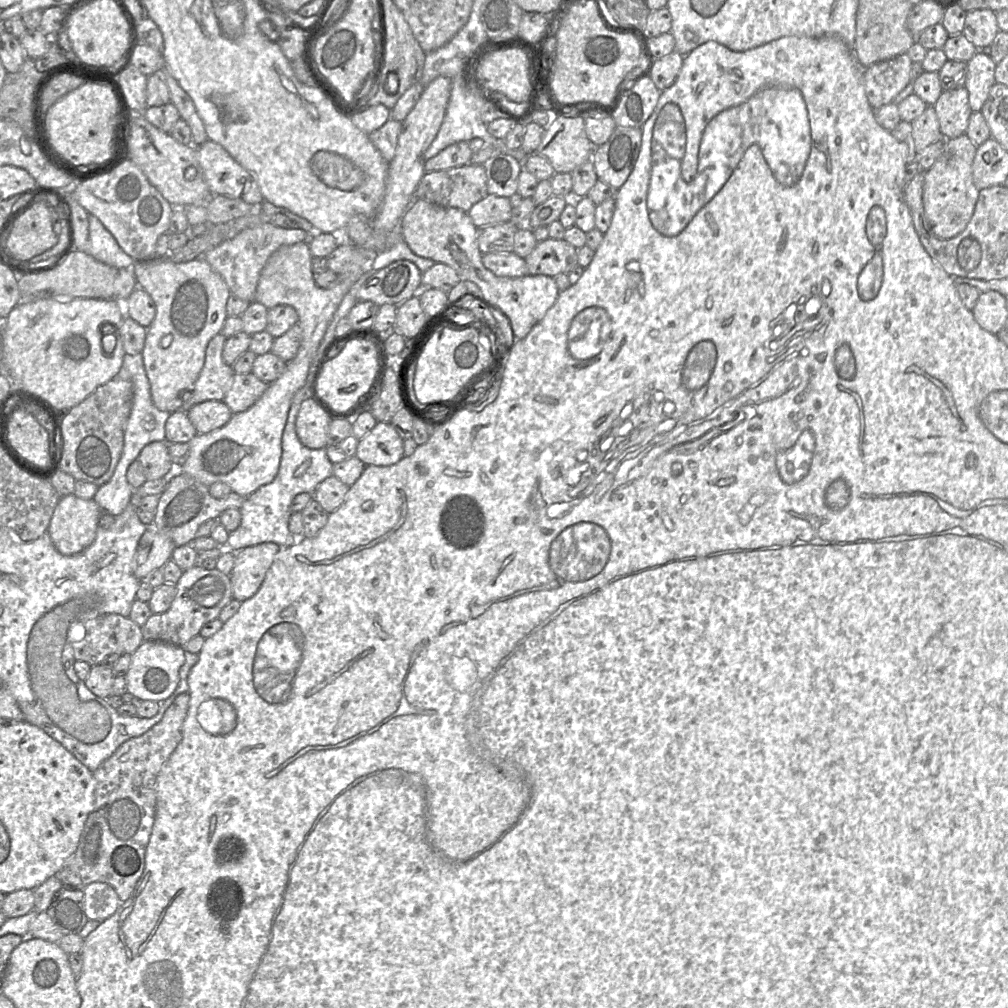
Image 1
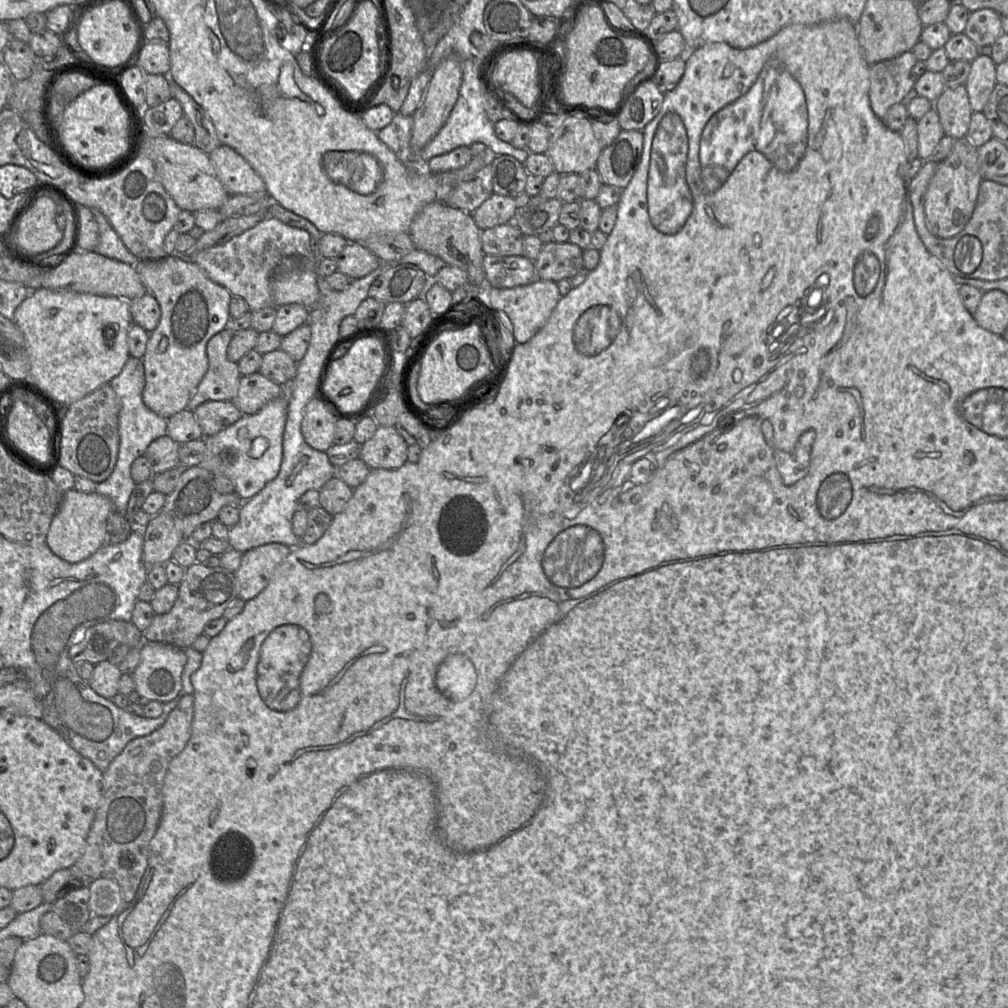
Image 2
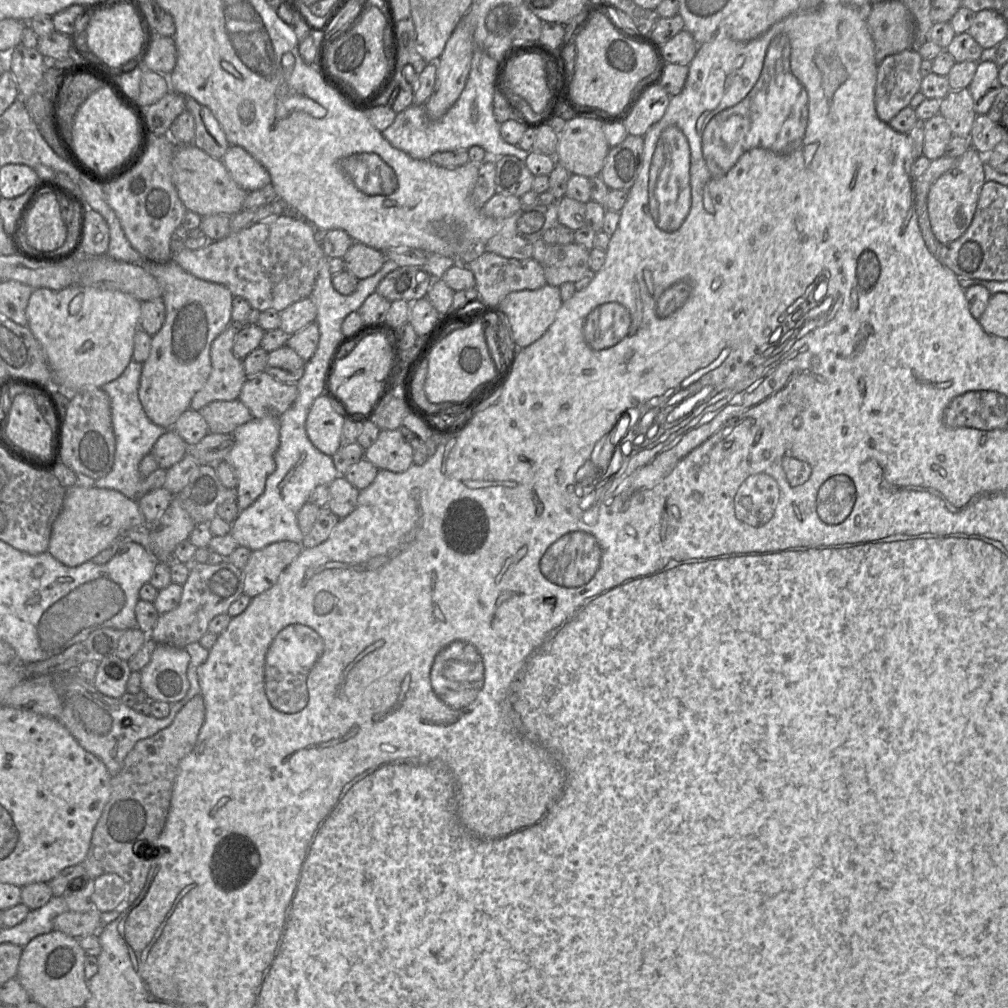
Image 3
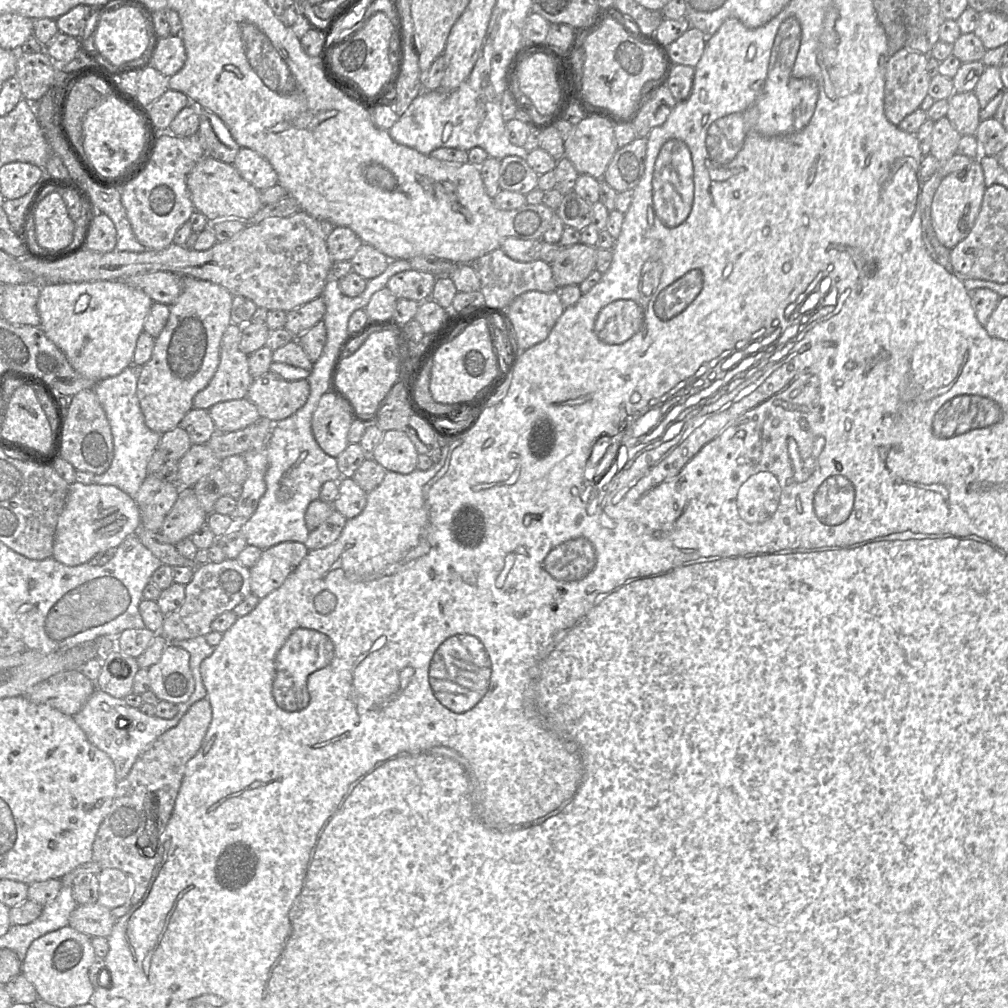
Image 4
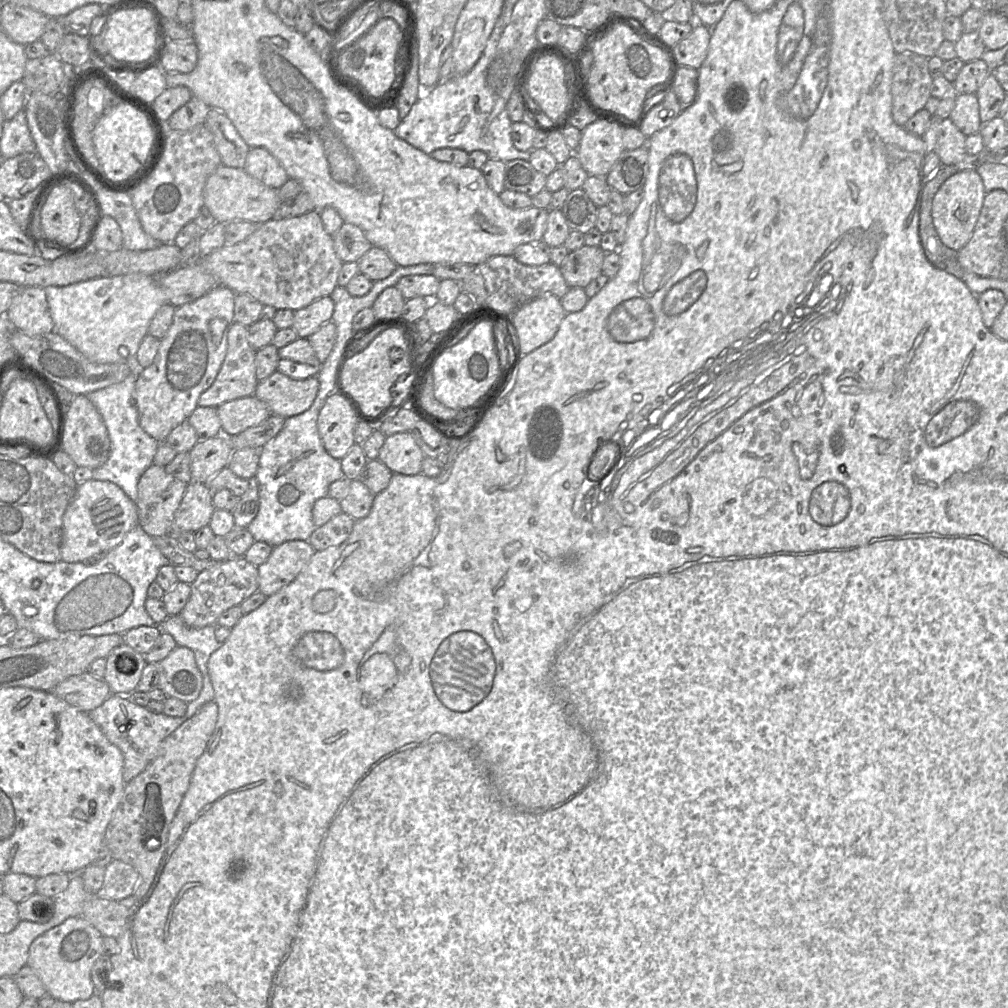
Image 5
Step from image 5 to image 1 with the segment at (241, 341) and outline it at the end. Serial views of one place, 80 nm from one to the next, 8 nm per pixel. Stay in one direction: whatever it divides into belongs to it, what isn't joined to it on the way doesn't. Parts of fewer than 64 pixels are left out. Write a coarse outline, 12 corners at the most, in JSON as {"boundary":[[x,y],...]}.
{"boundary":[[226,337],[208,343],[204,366],[180,410],[223,401],[234,378]]}

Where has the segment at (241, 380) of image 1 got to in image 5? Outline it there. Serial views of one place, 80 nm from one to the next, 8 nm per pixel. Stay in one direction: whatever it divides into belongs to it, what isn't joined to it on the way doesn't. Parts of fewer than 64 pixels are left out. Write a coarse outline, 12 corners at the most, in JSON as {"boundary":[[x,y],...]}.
{"boundary":[[277,370],[258,381],[254,395],[272,414],[308,410],[317,376],[296,379]]}

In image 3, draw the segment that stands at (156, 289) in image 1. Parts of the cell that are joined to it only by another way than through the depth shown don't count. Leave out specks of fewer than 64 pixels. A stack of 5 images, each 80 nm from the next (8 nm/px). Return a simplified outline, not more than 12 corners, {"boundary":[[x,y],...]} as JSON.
{"boundary":[[171,260],[143,261],[165,321],[139,399],[172,428],[211,373],[234,296]]}

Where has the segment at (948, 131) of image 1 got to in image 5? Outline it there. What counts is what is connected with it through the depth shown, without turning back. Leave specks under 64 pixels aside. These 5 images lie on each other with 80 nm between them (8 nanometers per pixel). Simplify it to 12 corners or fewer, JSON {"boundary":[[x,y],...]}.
{"boundary":[[976,94],[956,95],[949,118],[965,136],[982,122]]}

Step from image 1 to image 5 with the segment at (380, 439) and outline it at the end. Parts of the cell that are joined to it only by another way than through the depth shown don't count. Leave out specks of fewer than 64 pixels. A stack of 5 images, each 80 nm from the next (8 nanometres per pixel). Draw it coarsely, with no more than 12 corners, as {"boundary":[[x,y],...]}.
{"boundary":[[409,431],[386,436],[378,459],[393,473],[422,472]]}

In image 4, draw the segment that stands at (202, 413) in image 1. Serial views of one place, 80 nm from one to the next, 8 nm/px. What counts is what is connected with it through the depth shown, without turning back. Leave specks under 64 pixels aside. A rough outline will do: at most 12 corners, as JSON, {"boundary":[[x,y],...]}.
{"boundary":[[247,397],[208,411],[217,433],[241,430],[261,418]]}

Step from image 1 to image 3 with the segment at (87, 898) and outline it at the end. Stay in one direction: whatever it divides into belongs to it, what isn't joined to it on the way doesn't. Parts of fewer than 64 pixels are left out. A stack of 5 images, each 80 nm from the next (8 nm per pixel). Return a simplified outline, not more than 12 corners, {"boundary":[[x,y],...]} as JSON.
{"boundary":[[115,873],[94,880],[98,912],[116,910],[127,898],[126,882]]}

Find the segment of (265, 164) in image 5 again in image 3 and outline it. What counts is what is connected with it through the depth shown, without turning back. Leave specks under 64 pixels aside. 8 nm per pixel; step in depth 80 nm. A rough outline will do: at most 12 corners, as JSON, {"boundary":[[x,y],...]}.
{"boundary":[[238,145],[220,160],[247,192],[271,185],[264,166]]}

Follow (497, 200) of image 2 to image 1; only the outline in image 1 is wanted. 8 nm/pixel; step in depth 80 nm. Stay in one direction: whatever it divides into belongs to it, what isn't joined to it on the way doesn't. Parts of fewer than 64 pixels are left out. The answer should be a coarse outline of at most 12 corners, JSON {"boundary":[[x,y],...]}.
{"boundary":[[488,194],[468,214],[478,228],[510,221],[509,198]]}

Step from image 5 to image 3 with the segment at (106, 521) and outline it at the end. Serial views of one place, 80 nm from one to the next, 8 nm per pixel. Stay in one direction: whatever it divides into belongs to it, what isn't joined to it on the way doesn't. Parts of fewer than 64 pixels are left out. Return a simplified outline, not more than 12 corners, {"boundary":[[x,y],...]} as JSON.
{"boundary":[[73,485],[48,551],[76,567],[144,524],[136,500]]}

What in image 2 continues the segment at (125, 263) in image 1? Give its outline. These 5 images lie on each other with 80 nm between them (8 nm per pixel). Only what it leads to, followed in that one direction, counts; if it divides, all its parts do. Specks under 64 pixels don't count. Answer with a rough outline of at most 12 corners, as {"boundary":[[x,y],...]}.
{"boundary":[[90,208],[99,228],[94,252],[135,265],[139,258],[124,245],[107,218]]}

